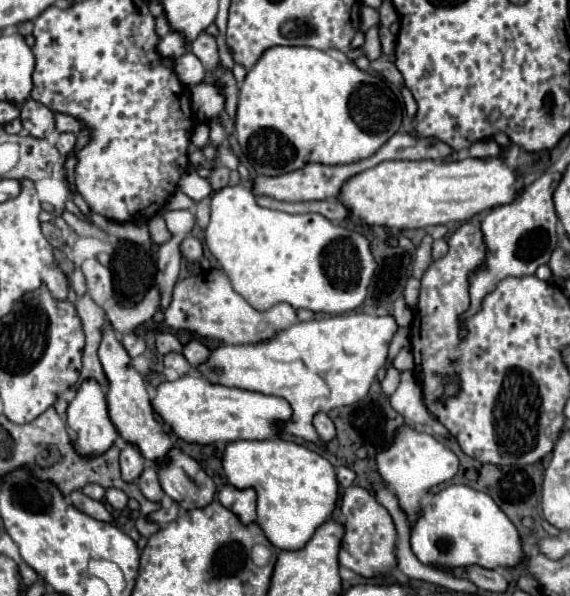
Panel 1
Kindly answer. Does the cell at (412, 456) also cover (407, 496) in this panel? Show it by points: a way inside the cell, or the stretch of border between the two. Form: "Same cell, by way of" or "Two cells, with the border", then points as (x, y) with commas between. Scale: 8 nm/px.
Same cell, by way of (415, 478)

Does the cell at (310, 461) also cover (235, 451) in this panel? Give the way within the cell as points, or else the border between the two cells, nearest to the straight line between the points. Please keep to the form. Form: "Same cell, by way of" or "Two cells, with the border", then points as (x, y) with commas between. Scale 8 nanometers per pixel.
Same cell, by way of (275, 446)

